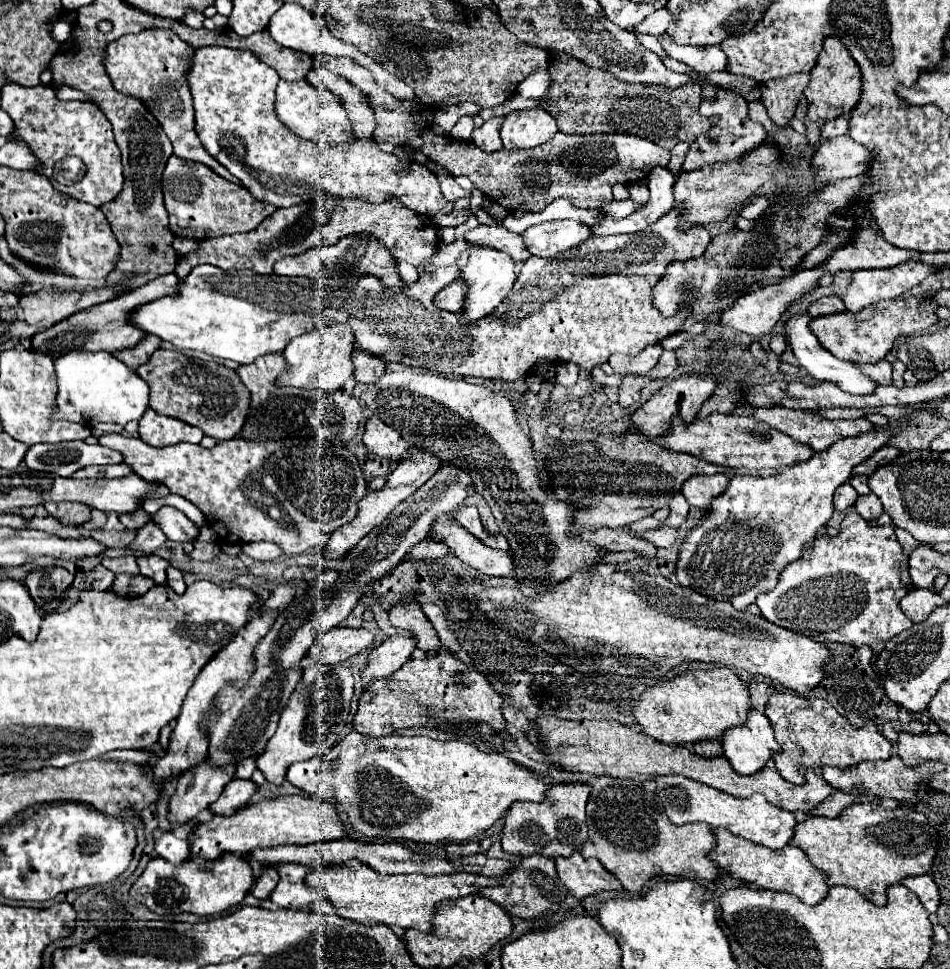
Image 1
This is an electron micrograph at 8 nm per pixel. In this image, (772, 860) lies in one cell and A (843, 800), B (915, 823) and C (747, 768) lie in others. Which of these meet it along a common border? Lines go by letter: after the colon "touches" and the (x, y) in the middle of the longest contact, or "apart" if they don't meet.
A: apart
B: touches (812, 862)
C: apart

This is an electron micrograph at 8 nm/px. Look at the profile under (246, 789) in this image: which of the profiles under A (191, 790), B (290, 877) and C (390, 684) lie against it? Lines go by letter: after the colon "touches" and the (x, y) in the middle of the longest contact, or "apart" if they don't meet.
A: touches (220, 793)
B: apart
C: apart

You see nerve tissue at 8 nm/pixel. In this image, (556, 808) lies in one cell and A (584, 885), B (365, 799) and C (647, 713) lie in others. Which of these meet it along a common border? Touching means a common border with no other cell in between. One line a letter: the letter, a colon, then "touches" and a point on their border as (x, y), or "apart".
A: touches (568, 855)
B: touches (527, 800)
C: apart

